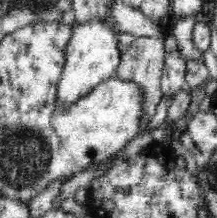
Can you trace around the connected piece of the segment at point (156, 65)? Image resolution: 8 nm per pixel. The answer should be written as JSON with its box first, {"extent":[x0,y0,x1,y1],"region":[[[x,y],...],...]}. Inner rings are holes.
{"extent":[115,37,166,133],"region":[[[136,37],[128,48],[127,55],[121,58],[115,76],[122,81],[132,81],[140,87],[142,93],[142,113],[139,119],[138,133],[148,128],[150,118],[156,114],[156,106],[162,100],[161,78],[166,61],[165,44],[158,37]]]}

